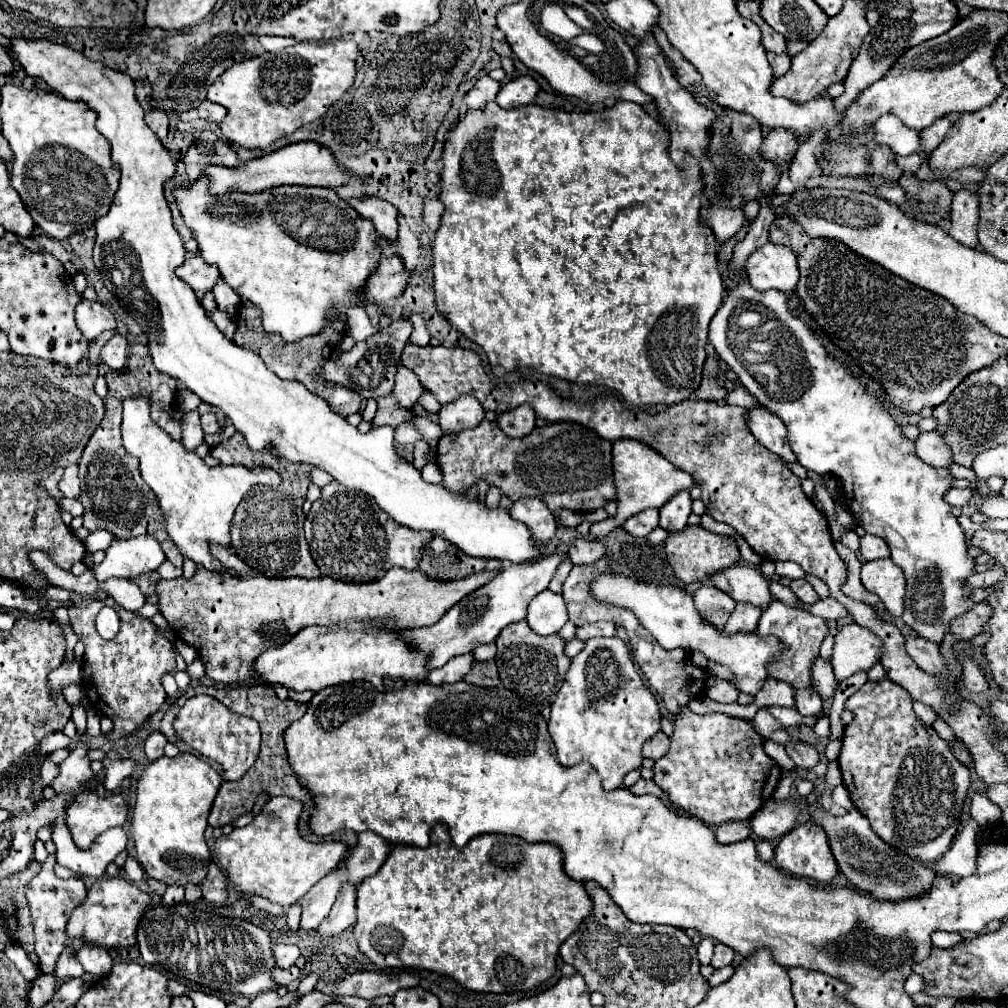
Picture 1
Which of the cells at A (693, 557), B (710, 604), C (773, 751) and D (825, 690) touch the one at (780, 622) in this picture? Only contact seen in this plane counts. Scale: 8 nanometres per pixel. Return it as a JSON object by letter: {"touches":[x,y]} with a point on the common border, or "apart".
{"A":"apart","B":"apart","C":"apart","D":{"touches":[813,682]}}

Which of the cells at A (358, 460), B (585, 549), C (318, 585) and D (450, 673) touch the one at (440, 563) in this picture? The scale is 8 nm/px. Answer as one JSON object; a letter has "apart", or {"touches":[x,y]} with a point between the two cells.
{"A":{"touches":[459,547]},"B":"apart","C":{"touches":[447,579]},"D":"apart"}

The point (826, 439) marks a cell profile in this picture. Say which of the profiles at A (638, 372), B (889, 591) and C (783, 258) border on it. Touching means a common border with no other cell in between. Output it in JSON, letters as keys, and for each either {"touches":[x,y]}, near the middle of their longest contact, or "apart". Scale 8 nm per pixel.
{"A":{"touches":[715,313]},"B":{"touches":[905,582]},"C":{"touches":[764,290]}}

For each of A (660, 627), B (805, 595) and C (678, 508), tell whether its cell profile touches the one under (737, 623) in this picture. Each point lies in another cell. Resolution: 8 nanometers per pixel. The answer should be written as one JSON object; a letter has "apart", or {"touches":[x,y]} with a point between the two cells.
{"A":{"touches":[737,632]},"B":"apart","C":"apart"}

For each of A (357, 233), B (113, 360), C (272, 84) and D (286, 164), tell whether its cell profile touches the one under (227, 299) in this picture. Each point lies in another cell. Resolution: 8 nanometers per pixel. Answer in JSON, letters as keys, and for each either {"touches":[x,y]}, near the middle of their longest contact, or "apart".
{"A":{"touches":[231,288]},"B":"apart","C":"apart","D":"apart"}

